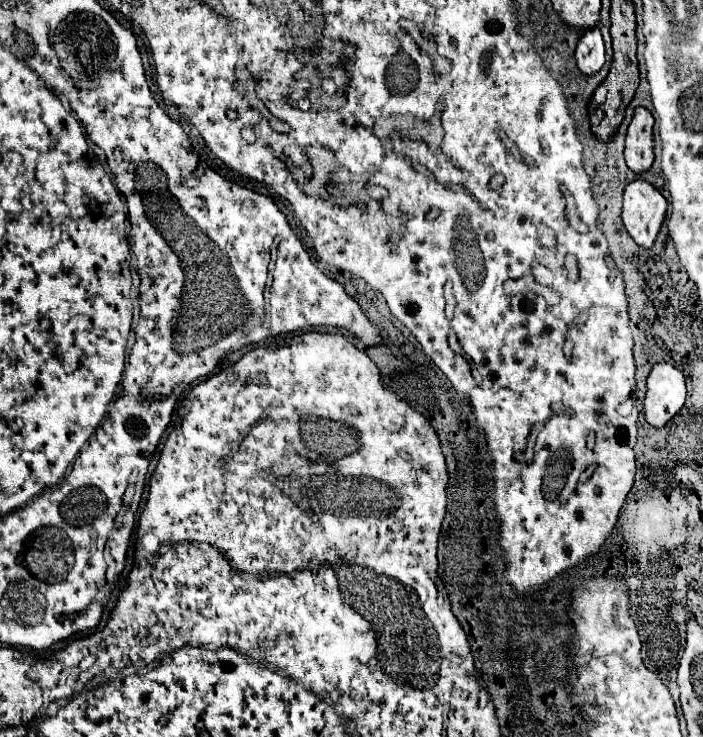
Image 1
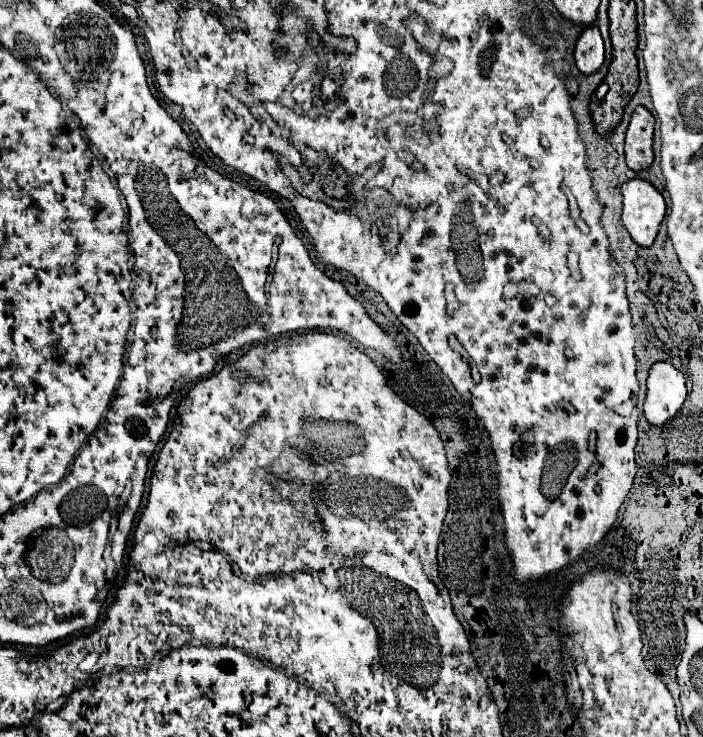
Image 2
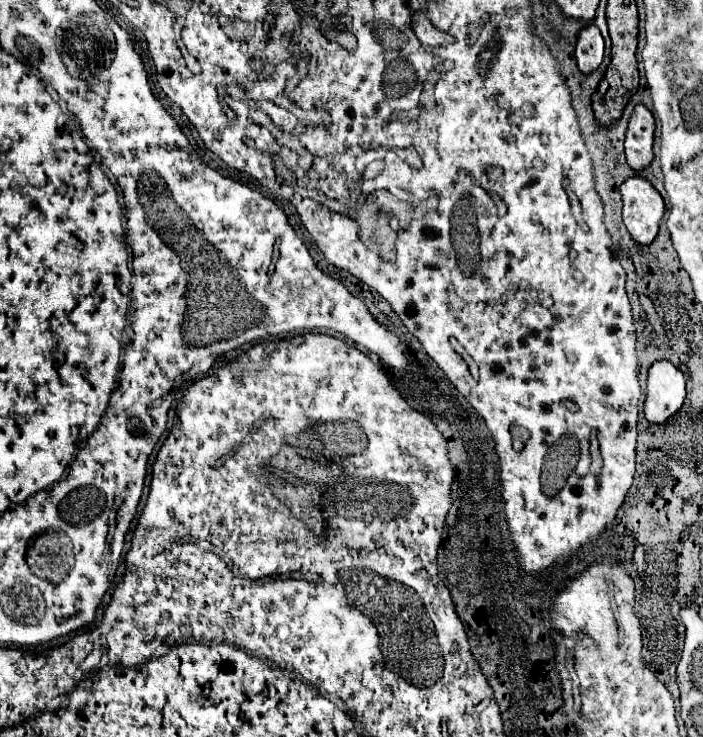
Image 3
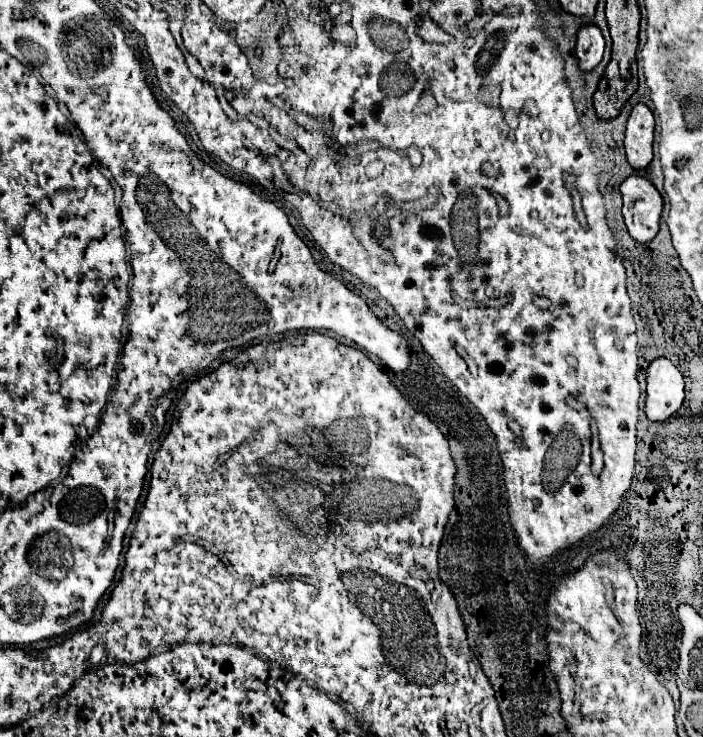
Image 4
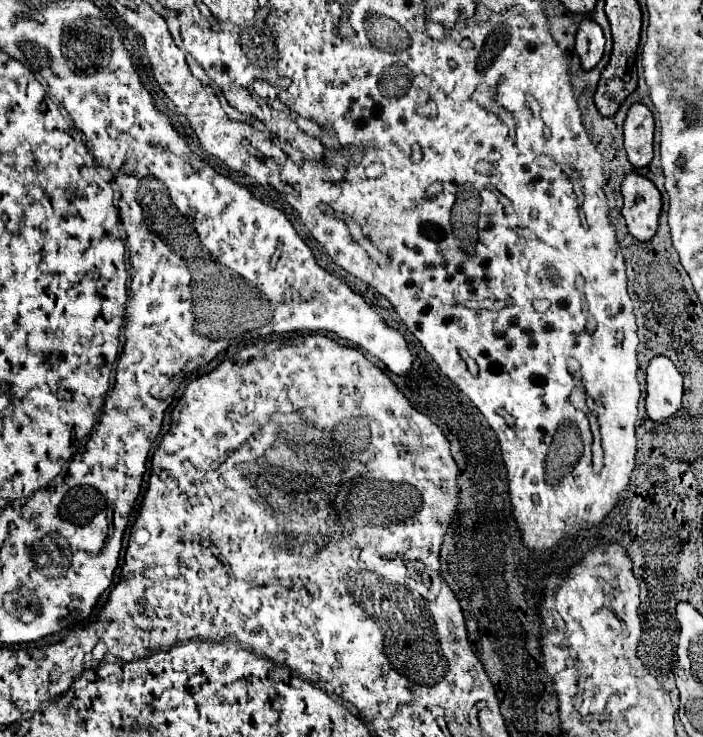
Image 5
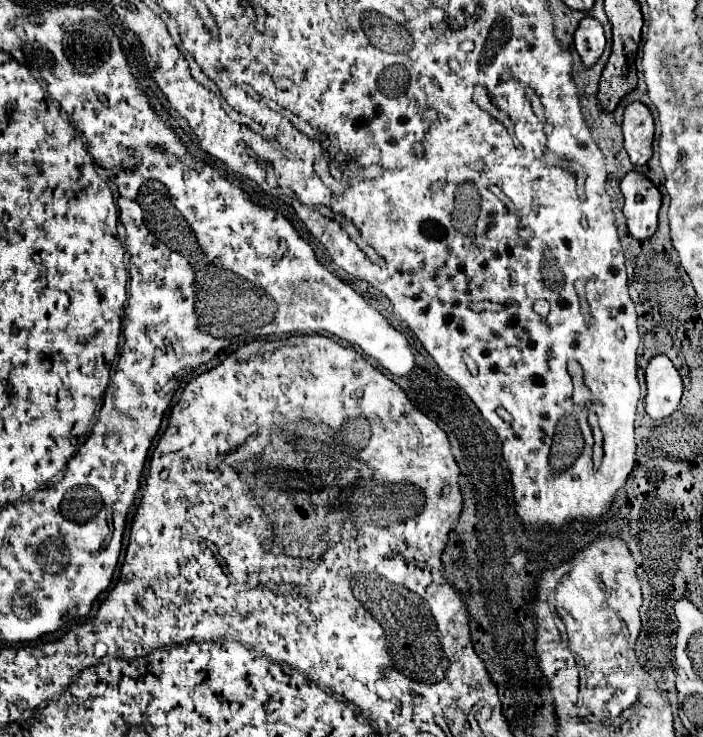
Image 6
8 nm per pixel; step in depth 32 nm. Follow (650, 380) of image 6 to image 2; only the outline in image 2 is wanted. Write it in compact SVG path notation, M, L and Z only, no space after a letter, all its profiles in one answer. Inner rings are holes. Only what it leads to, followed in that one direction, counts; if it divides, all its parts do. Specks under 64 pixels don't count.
M656 362L648 376L644 416L652 426L664 426L684 404L686 380L670 362Z

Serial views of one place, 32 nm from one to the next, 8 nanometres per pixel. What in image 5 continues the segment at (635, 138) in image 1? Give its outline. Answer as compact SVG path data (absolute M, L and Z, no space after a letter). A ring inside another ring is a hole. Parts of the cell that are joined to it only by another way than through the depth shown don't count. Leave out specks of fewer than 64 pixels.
M632 104L624 122L624 148L634 168L644 168L652 160L654 116L644 104Z

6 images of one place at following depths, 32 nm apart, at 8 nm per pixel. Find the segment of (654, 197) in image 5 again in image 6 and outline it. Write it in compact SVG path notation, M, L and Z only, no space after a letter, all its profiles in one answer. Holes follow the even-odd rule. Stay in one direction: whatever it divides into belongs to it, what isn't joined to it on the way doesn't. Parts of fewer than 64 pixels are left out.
M632 170L622 178L620 190L630 234L638 240L652 238L658 228L658 210L662 204L658 188L646 176Z

